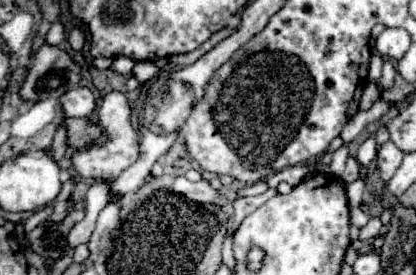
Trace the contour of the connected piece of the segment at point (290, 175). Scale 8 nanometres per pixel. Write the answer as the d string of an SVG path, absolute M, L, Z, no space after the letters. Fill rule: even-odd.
M300 164L300 166L292 166L292 168L284 168L282 172L276 172L272 178L268 178L266 182L276 188L280 182L288 182L290 186L296 186L298 182L302 182L302 178L306 176L308 172L308 166L306 164Z

